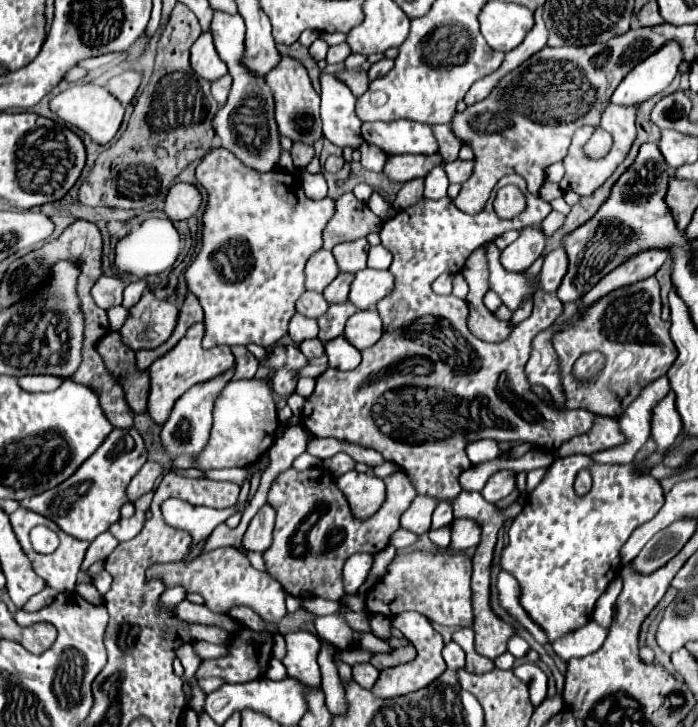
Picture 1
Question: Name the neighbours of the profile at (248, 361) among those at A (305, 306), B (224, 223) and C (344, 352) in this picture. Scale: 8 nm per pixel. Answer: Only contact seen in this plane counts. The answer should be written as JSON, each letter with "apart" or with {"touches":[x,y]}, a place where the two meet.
{"A":"apart","B":{"touches":[238,345]},"C":"apart"}

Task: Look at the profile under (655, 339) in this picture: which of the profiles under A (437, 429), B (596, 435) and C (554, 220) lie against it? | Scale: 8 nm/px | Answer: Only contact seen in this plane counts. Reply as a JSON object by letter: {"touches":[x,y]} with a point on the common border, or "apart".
{"A":{"touches":[569,409]},"B":{"touches":[607,416]},"C":"apart"}

